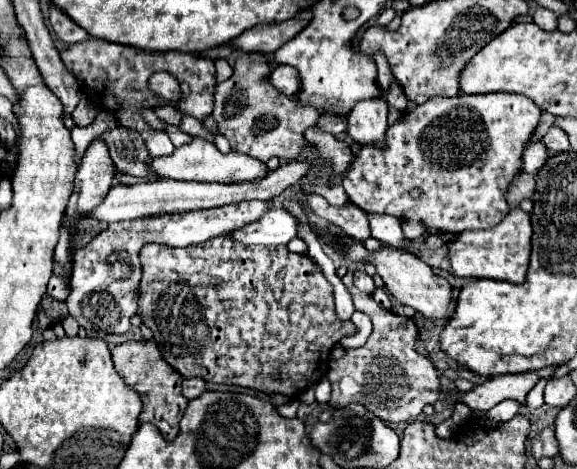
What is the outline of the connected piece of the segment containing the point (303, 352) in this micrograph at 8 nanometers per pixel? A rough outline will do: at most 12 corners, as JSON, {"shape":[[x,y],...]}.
{"shape":[[144,245],[138,311],[182,377],[296,397],[334,287],[286,245]]}

